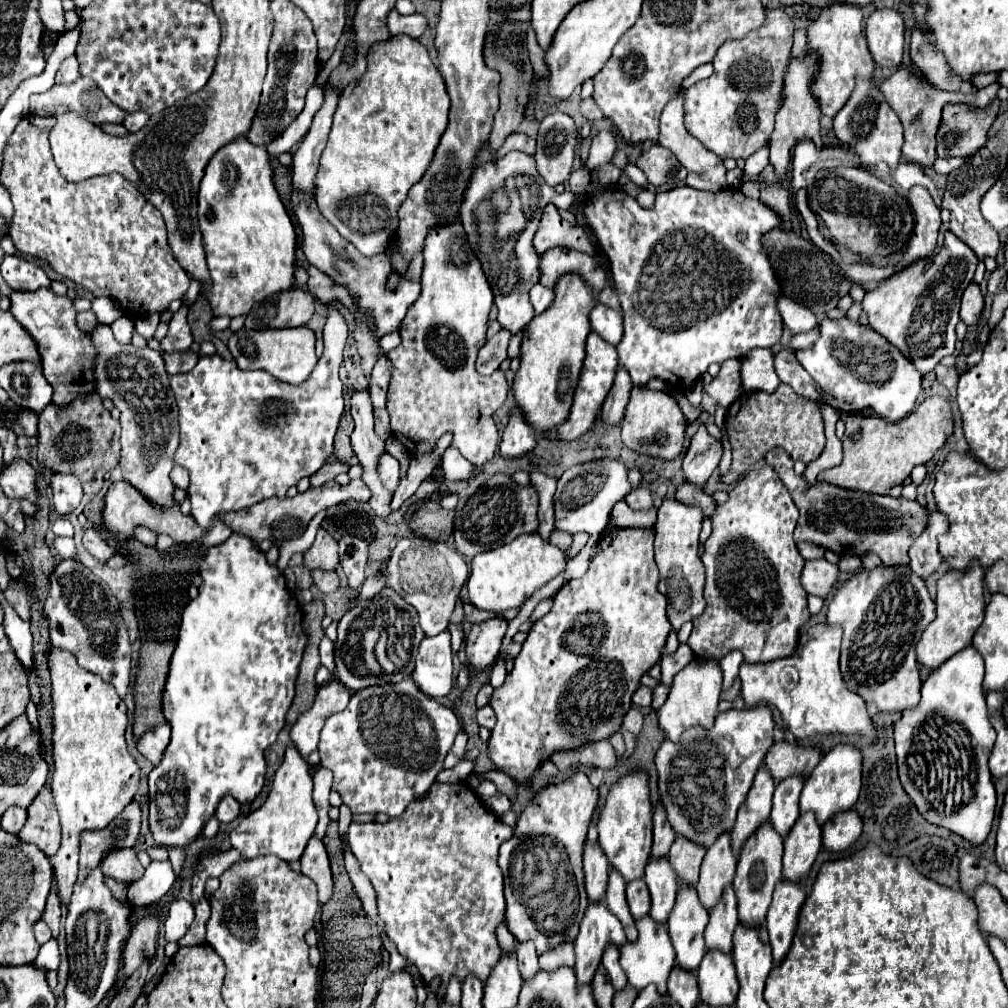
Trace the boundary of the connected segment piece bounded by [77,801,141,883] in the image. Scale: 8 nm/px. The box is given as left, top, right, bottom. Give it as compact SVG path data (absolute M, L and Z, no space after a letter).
M133 801L107 829L89 831L81 837L81 859L79 859L79 877L77 881L83 883L87 875L99 867L103 855L111 849L133 847L139 837L141 825L141 811L137 801Z

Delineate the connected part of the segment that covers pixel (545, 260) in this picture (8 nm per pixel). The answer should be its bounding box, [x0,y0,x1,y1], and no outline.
[539,247,607,293]

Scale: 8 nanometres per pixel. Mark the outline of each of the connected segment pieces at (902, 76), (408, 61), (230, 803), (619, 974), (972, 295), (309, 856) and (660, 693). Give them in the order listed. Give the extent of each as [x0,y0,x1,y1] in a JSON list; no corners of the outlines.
[[881,67,999,167],[315,35,449,257],[215,795,239,823],[603,947,627,991],[961,283,983,325],[301,835,333,905],[651,683,669,711]]

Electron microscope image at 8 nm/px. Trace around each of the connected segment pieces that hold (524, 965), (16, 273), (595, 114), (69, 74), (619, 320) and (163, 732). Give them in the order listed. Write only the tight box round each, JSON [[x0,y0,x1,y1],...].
[[517,943,539,979],[1,255,51,291],[581,99,603,121],[57,57,79,83],[591,303,623,345],[135,723,171,765]]

